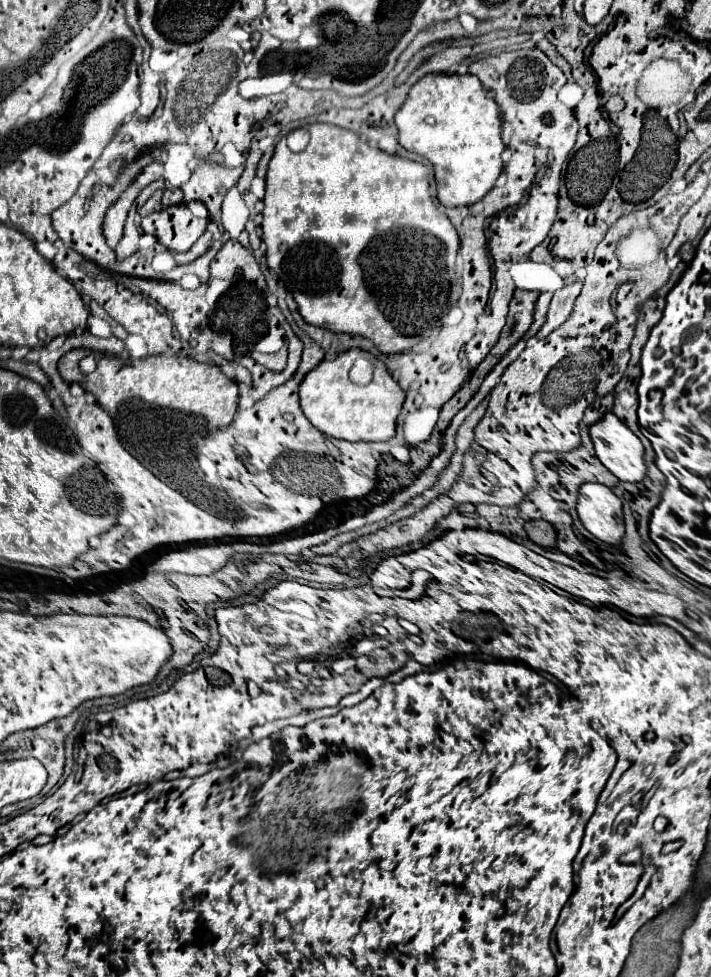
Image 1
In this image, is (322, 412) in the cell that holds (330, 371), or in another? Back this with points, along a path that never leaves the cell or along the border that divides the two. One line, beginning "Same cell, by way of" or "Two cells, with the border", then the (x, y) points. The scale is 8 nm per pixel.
Same cell, by way of (324, 391)

